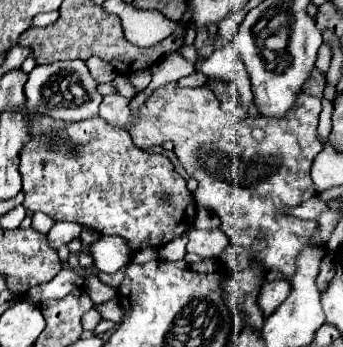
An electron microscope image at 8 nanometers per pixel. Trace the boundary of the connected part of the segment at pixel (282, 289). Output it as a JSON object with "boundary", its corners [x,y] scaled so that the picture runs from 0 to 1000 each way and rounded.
{"boundary":[[[834,801],[776,813],[764,824],[764,841],[758,841],[758,859],[752,859],[752,876],[758,876],[770,911],[787,911],[840,853],[845,853],[845,813]]]}

